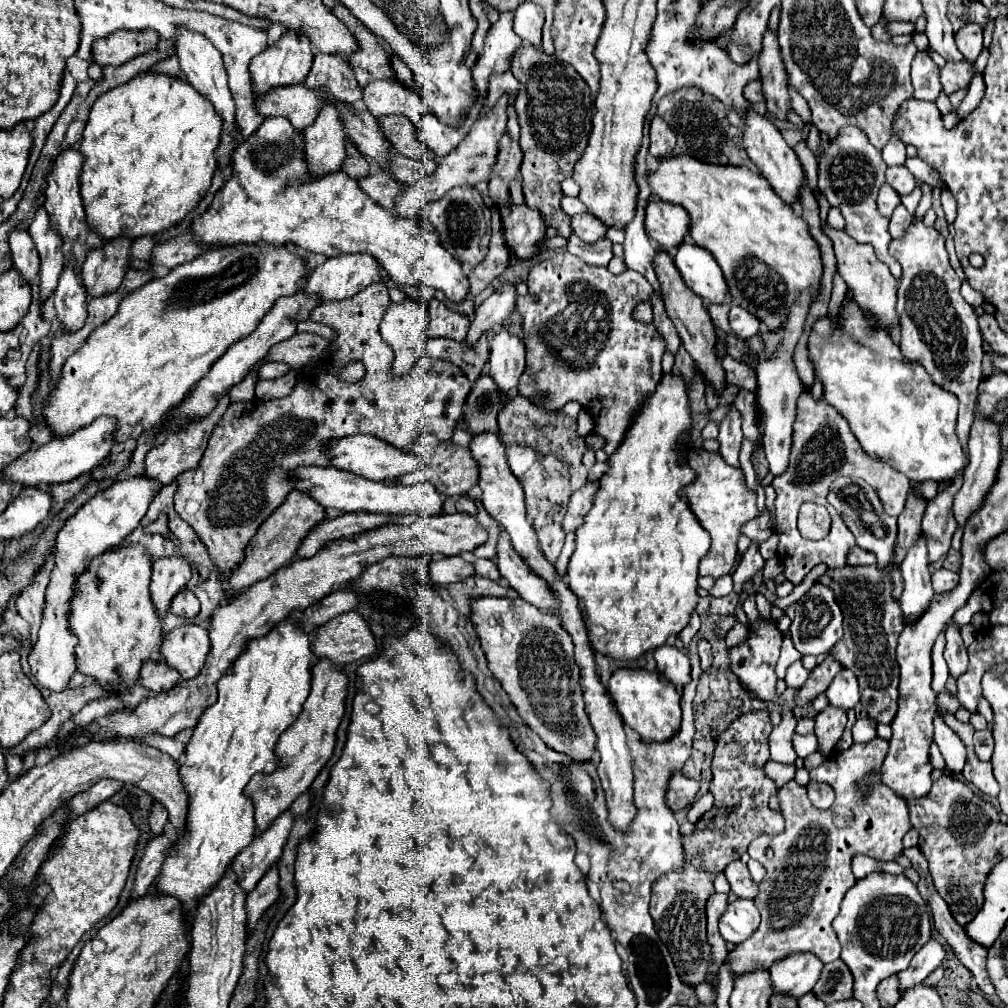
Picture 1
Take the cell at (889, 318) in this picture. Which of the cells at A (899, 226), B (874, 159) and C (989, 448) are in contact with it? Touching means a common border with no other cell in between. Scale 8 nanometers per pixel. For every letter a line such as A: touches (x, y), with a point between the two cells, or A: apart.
A: apart
B: touches (874, 253)
C: apart

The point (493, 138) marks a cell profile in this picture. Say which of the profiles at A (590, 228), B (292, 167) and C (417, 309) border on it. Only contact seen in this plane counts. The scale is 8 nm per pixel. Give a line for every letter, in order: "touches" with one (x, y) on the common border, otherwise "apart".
A: apart
B: touches (403, 217)
C: apart

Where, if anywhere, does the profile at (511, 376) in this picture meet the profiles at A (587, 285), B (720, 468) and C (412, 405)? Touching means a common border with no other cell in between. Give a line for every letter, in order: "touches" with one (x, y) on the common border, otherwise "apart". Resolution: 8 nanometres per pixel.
A: touches (524, 364)
B: apart
C: apart

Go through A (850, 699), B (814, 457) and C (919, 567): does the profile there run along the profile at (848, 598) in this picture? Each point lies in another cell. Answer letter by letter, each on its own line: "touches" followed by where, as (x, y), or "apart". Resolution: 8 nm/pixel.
A: touches (856, 681)
B: touches (838, 567)
C: touches (902, 611)

